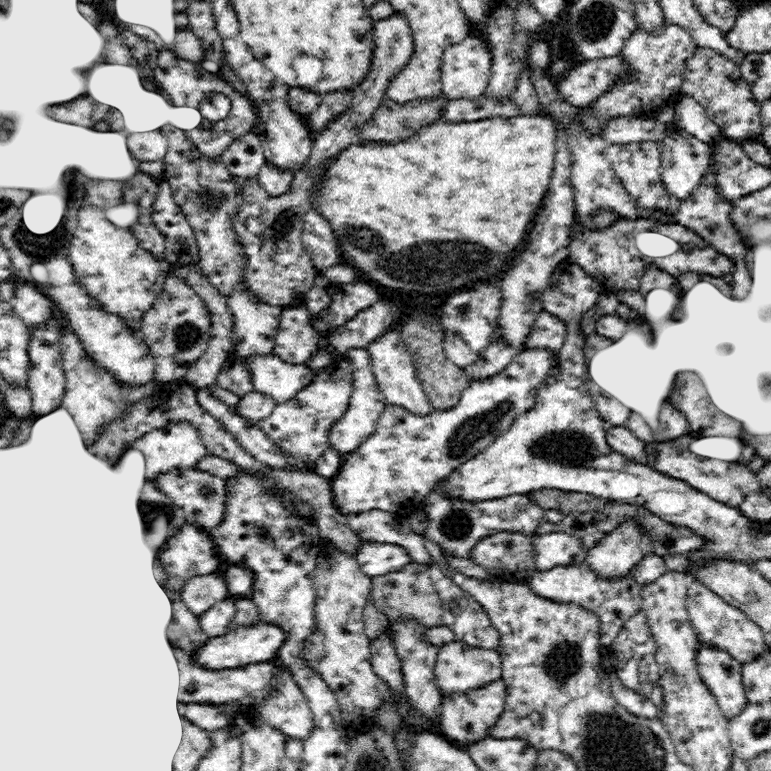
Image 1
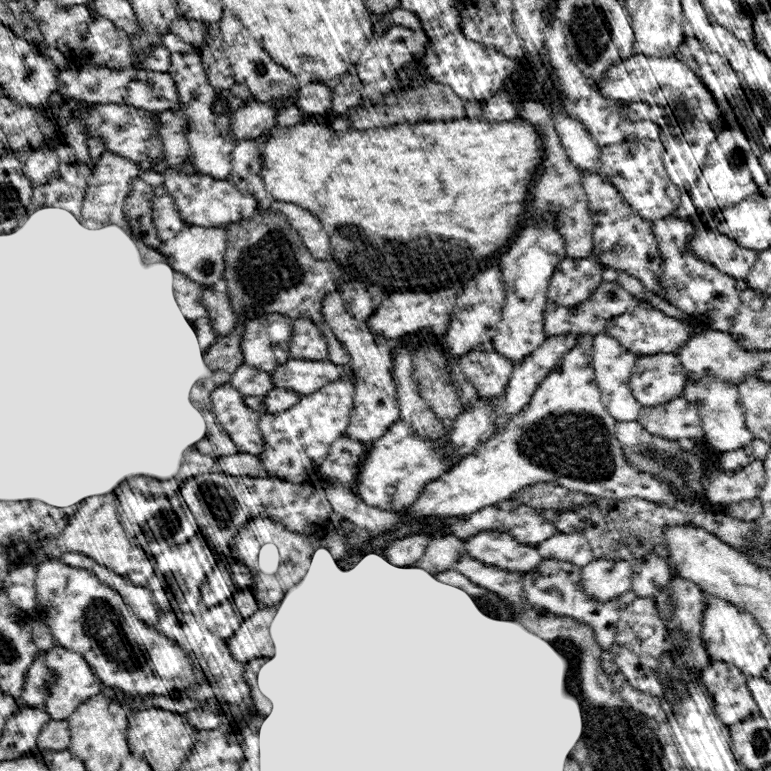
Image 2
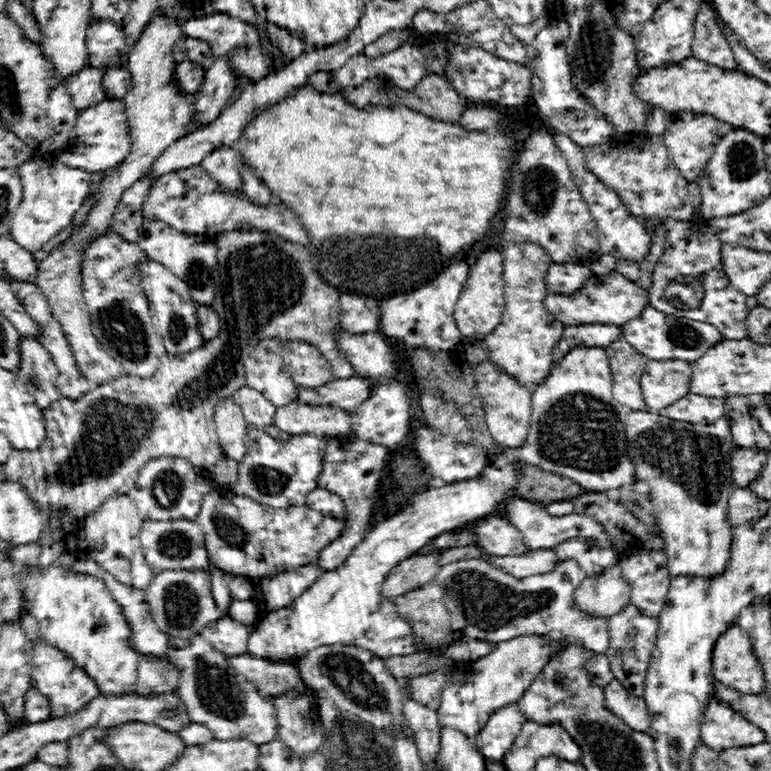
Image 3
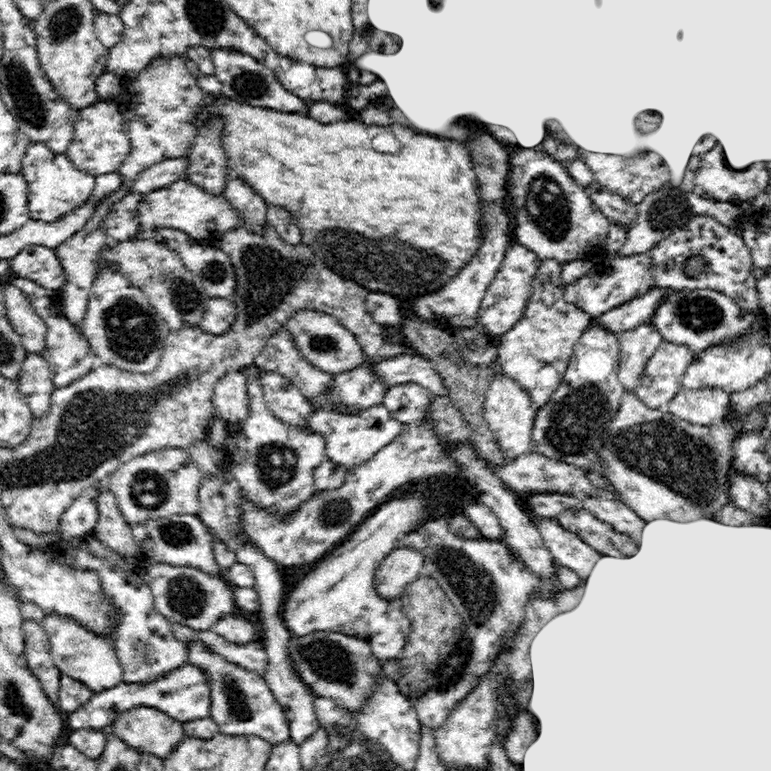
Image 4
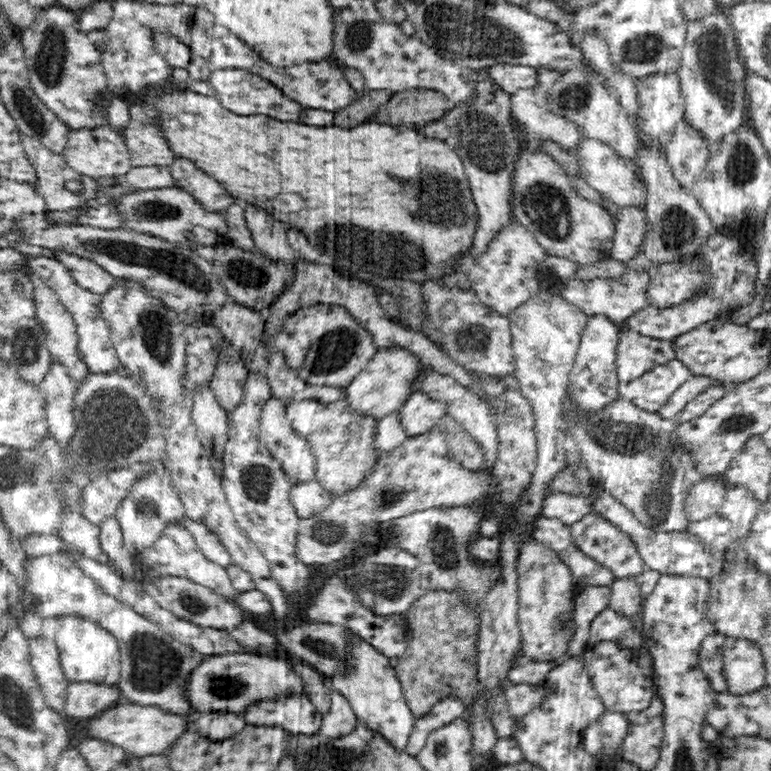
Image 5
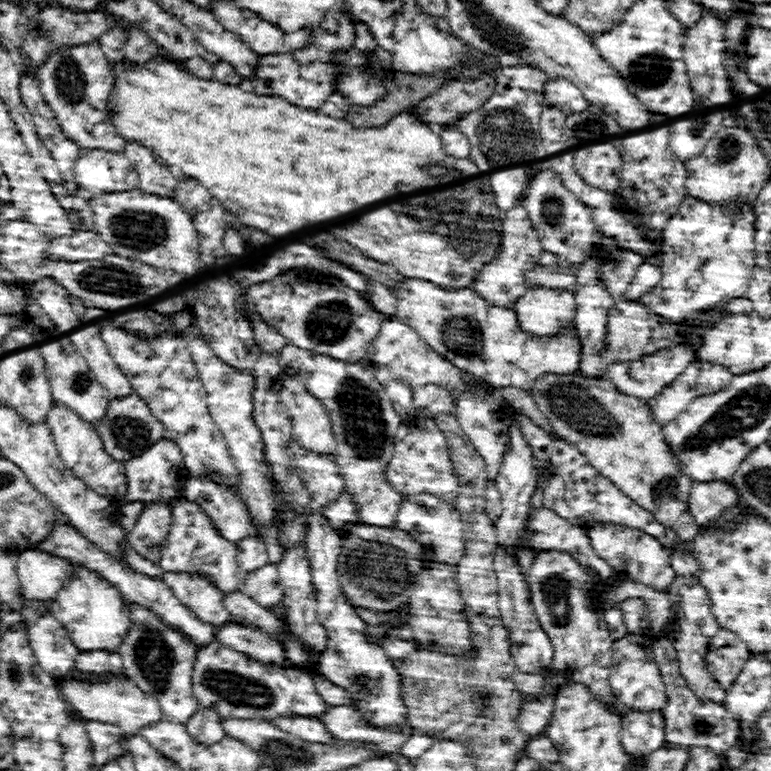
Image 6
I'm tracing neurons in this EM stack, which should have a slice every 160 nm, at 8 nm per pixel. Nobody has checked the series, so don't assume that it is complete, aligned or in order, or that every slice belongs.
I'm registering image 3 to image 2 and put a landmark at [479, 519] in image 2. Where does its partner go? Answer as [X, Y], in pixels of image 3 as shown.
[489, 518]

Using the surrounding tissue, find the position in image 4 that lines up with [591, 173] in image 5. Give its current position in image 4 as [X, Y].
[591, 175]

